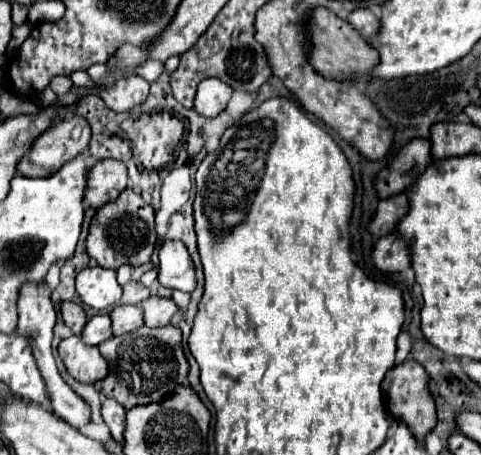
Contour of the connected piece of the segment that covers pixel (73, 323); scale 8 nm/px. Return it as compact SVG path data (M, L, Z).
M64 301L60 305L60 315L64 319L64 325L70 327L74 335L80 335L82 333L84 325L86 325L86 315L84 315L84 311L82 311L80 305L76 305L72 301Z

